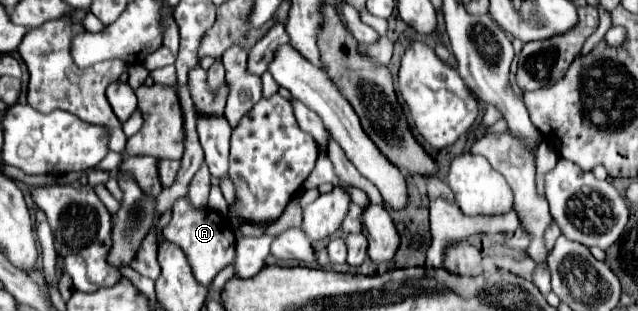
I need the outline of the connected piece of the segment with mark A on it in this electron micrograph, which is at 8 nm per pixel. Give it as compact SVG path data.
M182 197L174 203L174 215L172 215L168 227L164 229L164 237L184 251L196 281L204 287L208 287L212 283L212 279L234 261L236 239L234 239L234 231L230 227L230 219L218 215L212 209L194 209L186 197Z

